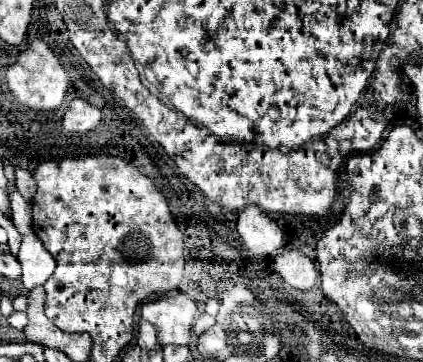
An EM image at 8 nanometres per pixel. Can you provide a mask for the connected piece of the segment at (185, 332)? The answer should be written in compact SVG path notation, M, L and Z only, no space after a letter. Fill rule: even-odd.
M183 293L147 301L141 307L141 319L157 327L159 345L189 345L197 313L197 303Z

